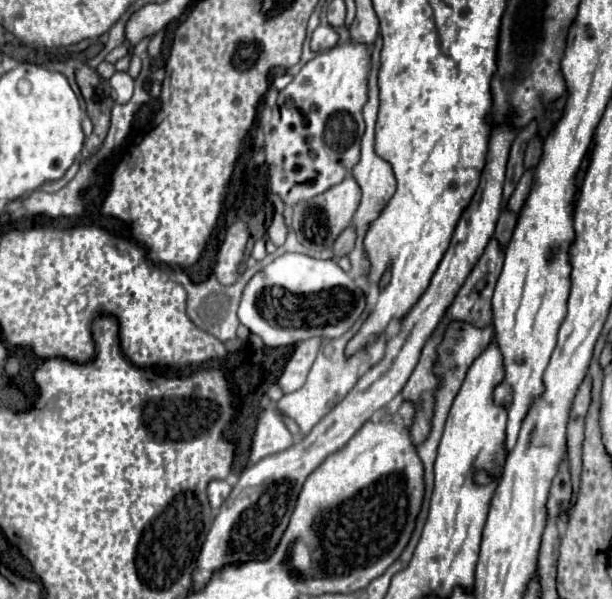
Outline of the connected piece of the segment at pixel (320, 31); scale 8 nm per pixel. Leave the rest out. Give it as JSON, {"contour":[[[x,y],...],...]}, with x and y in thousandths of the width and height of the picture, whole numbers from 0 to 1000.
{"contour":[[[526,38],[516,45],[516,52],[510,55],[510,68],[507,68],[507,78],[510,85],[533,85],[539,78],[546,78],[552,72],[556,58],[546,45],[539,45],[536,38]]]}

